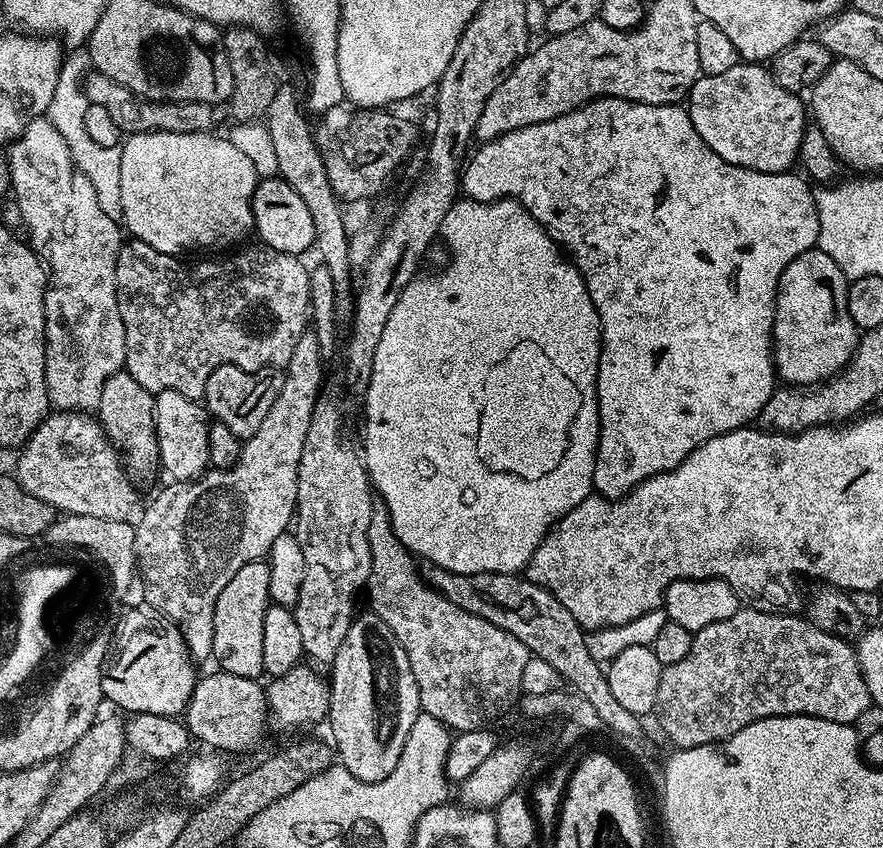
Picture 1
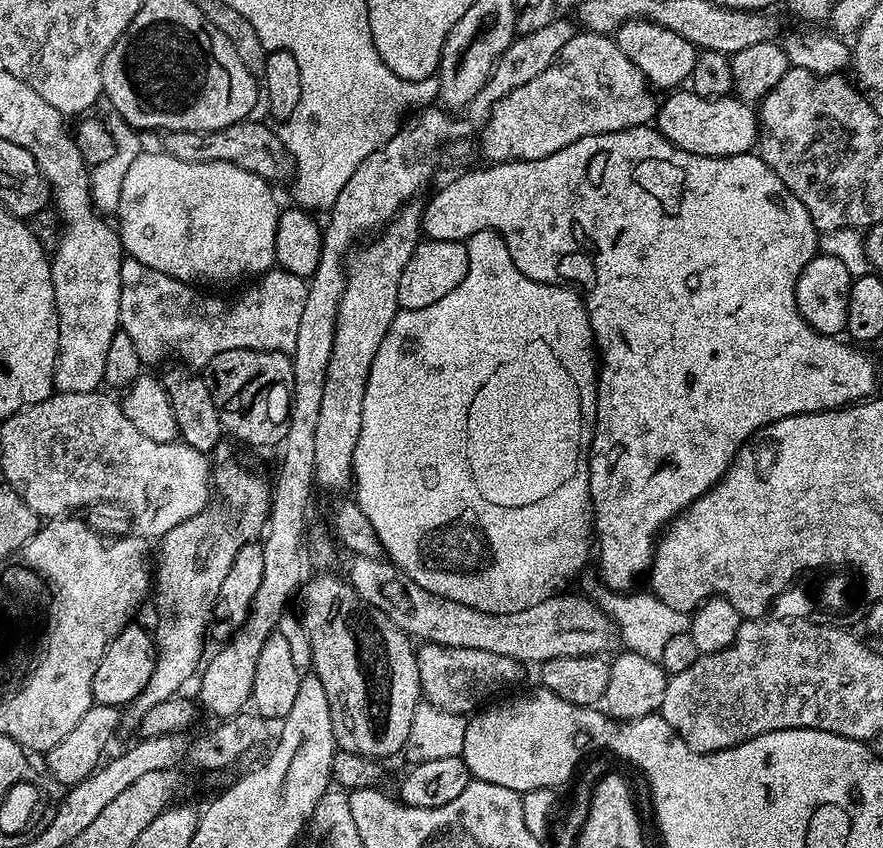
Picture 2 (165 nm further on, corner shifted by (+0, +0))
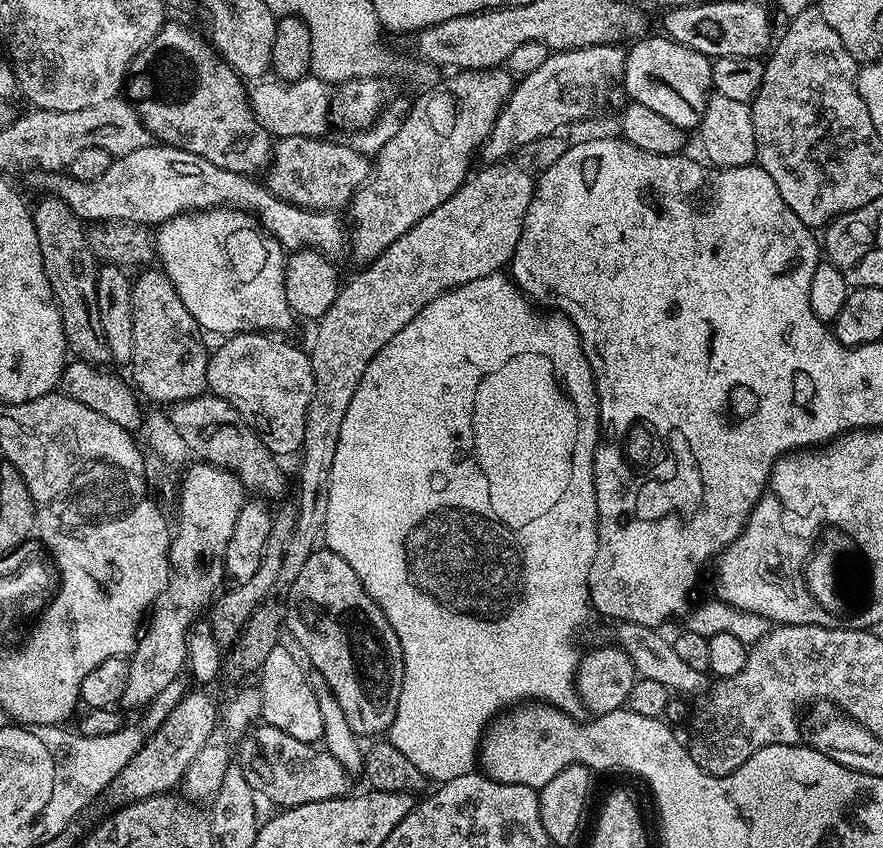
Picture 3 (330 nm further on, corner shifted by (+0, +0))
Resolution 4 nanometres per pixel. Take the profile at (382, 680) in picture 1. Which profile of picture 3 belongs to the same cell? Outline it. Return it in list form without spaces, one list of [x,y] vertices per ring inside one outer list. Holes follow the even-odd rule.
[[[327,546],[312,552],[298,578],[294,578],[284,602],[284,624],[287,635],[289,632],[296,639],[295,647],[308,655],[307,663],[312,663],[311,667],[326,678],[338,706],[342,706],[342,714],[346,714],[346,722],[350,722],[350,730],[361,738],[383,737],[394,720],[404,673],[400,643],[382,610],[364,589],[358,574],[354,574],[348,563]]]

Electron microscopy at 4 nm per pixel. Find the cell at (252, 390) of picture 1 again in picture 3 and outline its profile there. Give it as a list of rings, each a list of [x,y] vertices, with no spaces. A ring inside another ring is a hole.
[[[238,332],[227,337],[217,352],[213,351],[208,358],[207,391],[211,395],[222,398],[242,414],[242,418],[262,438],[262,442],[272,452],[272,455],[292,456],[299,453],[302,438],[306,434],[306,410],[310,406],[310,398],[314,394],[314,374],[312,373],[312,358],[307,351],[287,344],[287,339],[277,338],[272,334],[262,332]]]

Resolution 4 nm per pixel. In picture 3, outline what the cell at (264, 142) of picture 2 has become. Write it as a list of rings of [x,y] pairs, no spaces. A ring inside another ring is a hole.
[[[308,136],[281,137],[273,145],[273,163],[266,169],[269,190],[294,206],[316,208],[319,212],[340,210],[350,204],[356,191],[368,180],[371,161],[349,143],[327,140]]]

